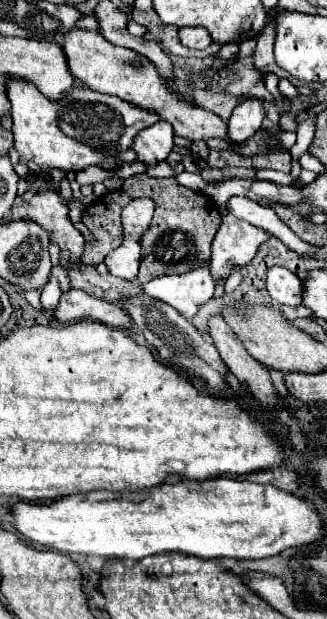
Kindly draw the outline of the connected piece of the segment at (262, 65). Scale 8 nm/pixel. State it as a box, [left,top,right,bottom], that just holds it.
[253,23,287,77]

